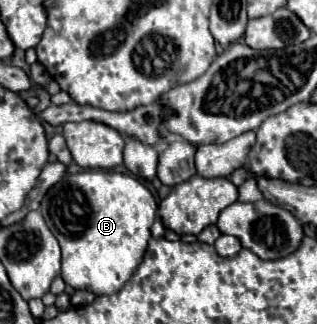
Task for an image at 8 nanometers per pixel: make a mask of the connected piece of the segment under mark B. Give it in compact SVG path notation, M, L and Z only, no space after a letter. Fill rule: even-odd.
M79 171L75 175L69 175L69 177L63 177L57 185L53 185L47 195L43 197L41 201L41 213L43 213L43 219L49 227L49 231L57 237L59 245L61 245L61 251L63 251L63 257L61 257L61 277L67 285L71 285L73 289L85 289L85 291L91 291L95 295L109 295L109 293L117 293L125 281L135 273L135 269L139 267L139 263L143 261L143 255L145 255L145 249L147 249L147 239L151 239L151 233L147 233L155 221L155 215L157 215L157 201L153 197L153 193L133 175L127 175L127 173L115 173L115 171Z

